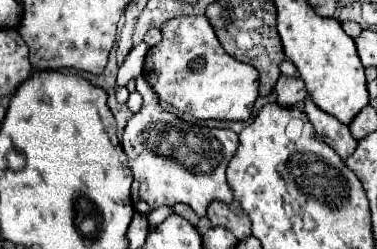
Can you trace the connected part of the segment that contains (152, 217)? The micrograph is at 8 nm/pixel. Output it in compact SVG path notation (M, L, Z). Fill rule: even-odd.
M161 206L151 211L149 214L147 214L147 220L149 222L150 228L158 226L170 214L173 214L173 209L168 206Z

